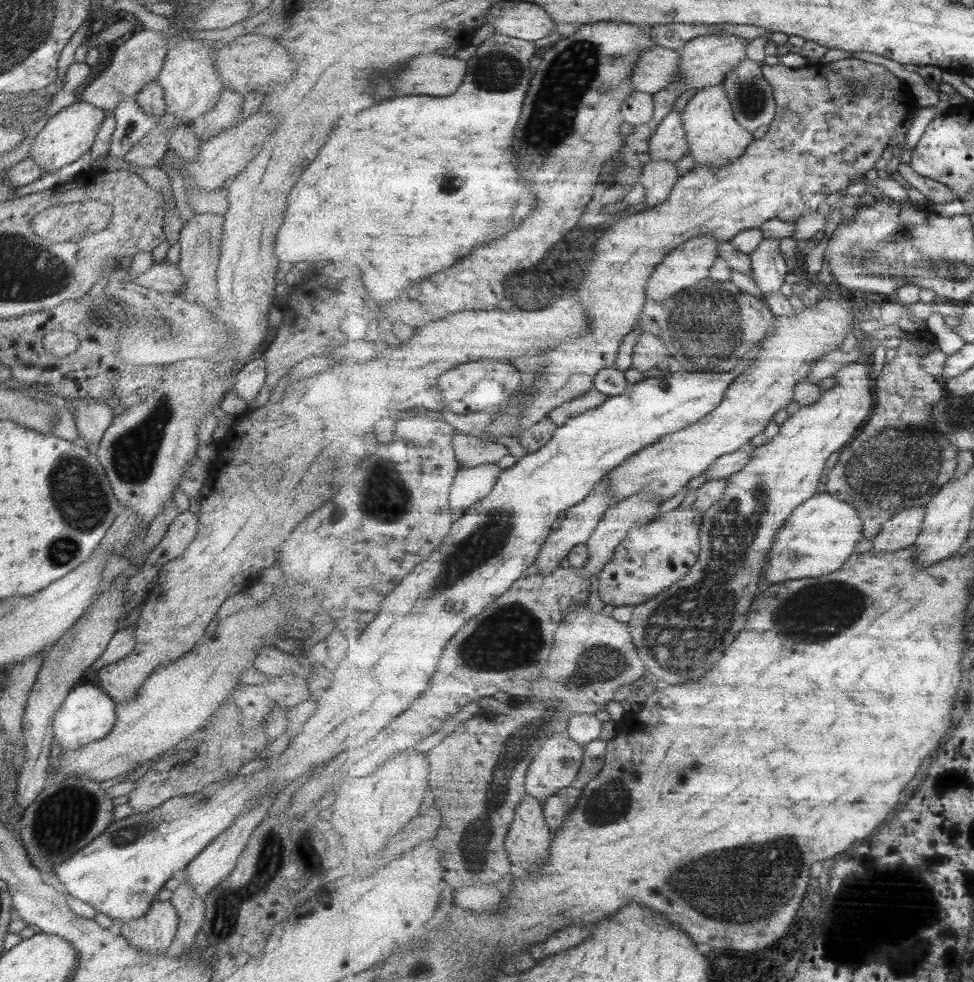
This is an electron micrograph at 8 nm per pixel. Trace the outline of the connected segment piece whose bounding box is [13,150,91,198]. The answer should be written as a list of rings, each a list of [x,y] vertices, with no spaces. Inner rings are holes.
[[[88,150],[82,158],[79,158],[76,162],[72,162],[72,164],[66,164],[66,166],[58,170],[48,172],[30,184],[13,187],[13,195],[19,198],[32,193],[43,192],[44,190],[51,189],[56,185],[61,185],[68,181],[73,181],[82,171],[88,171],[91,168],[90,163],[91,156],[90,150]]]

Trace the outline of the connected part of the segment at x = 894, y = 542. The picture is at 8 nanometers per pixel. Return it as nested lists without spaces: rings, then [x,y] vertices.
[[[927,506],[911,508],[898,513],[885,524],[882,532],[874,538],[874,552],[900,552],[915,546],[923,531]]]

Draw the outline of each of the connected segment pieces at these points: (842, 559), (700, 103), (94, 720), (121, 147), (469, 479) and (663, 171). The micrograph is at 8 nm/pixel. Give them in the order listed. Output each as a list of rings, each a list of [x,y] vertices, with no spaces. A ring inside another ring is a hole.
[[[818,493],[808,502],[801,504],[781,530],[768,557],[770,563],[762,580],[766,586],[770,586],[836,573],[853,557],[864,537],[865,520],[851,502],[839,499],[832,493]]]
[[[724,84],[706,87],[698,92],[683,113],[685,114],[686,134],[688,134],[688,140],[690,140],[690,155],[694,156],[697,164],[714,165],[715,167],[727,165],[737,161],[737,158],[740,158],[755,142],[753,134],[746,131],[745,126],[742,126],[742,123],[734,114],[733,102],[730,100]]]
[[[84,684],[73,687],[62,706],[53,718],[53,731],[55,738],[63,746],[63,750],[76,750],[89,742],[104,738],[117,721],[116,702],[98,686]]]
[[[136,98],[122,99],[122,103],[114,110],[116,130],[112,135],[112,145],[109,156],[112,158],[125,158],[130,149],[134,147],[150,130],[158,128],[161,116],[146,115],[138,105]]]
[[[481,464],[477,467],[468,468],[463,466],[456,477],[455,483],[452,487],[452,508],[454,508],[454,516],[457,521],[463,516],[466,516],[467,510],[474,506],[477,502],[489,498],[492,491],[496,488],[499,483],[500,477],[504,470],[496,464]]]
[[[652,161],[645,168],[642,184],[646,188],[644,210],[656,208],[669,201],[678,181],[683,178],[672,161]]]

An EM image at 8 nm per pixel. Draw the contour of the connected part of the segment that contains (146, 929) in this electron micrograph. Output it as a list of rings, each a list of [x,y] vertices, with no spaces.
[[[156,898],[151,902],[150,908],[140,918],[123,922],[117,932],[125,936],[134,948],[141,950],[144,954],[164,955],[174,940],[178,923],[179,916],[171,901],[162,901]]]

